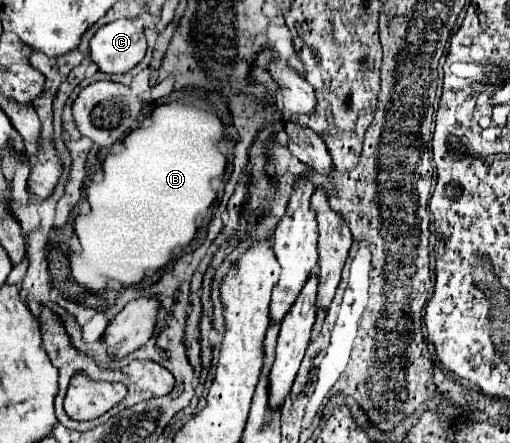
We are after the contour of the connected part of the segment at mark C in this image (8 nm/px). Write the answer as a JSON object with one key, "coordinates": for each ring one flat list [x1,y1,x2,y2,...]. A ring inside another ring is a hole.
{"coordinates":[[122,18,102,26,90,40,92,62,108,74,132,70,146,54,146,36,134,20]]}

